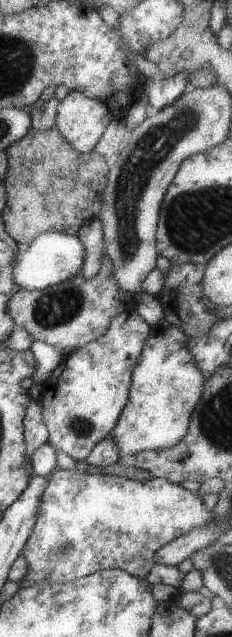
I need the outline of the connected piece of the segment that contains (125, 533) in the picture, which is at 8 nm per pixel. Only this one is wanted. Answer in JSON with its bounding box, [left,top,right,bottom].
[18,468,215,589]

